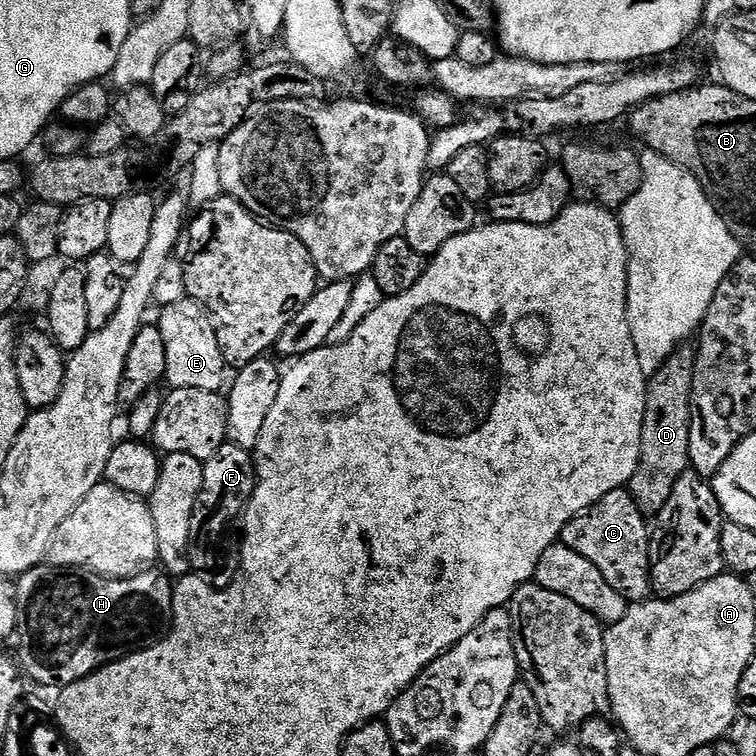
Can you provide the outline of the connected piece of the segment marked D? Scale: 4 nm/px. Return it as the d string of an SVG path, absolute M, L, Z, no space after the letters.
M681 346L666 358L659 370L651 373L646 394L646 414L642 422L642 446L638 458L638 470L634 470L630 491L634 502L645 517L654 518L670 502L674 482L689 471L690 430L694 427L692 406L692 371L696 369L696 349Z

